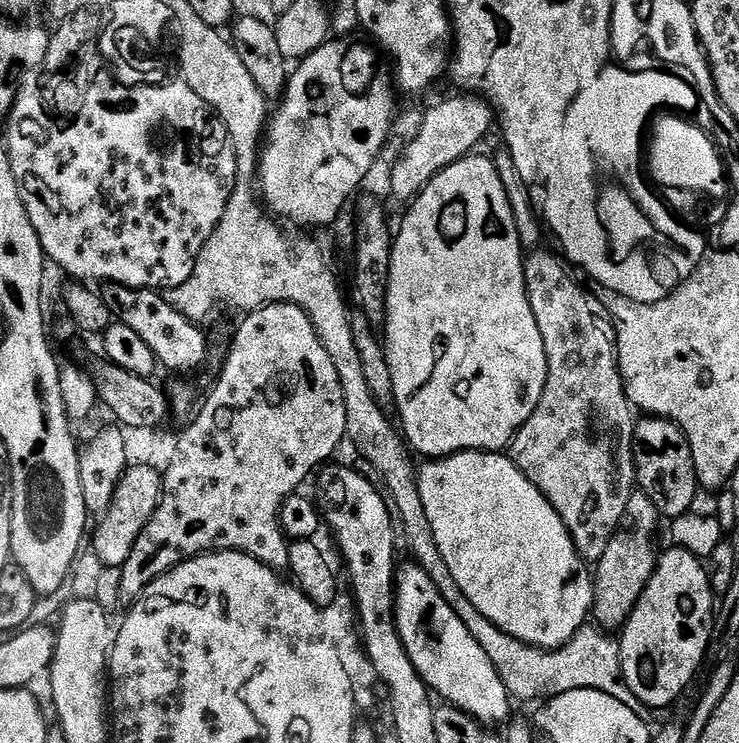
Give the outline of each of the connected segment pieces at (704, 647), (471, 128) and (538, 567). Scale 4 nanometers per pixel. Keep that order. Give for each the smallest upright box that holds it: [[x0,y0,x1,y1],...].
[[618,548,718,708],[392,94,494,202],[418,452,596,650]]

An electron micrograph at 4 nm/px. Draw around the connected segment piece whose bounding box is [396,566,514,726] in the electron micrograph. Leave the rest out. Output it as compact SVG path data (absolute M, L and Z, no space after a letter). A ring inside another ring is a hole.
M419 566L399 569L396 585L396 628L400 631L408 657L414 662L418 674L439 699L440 696L444 699L441 701L453 708L462 709L485 726L503 725L513 715L513 697L498 674L494 662L490 662L478 638L474 638L474 634L466 630L462 618L454 614L450 602L442 598L438 586L430 582L430 574L426 574L426 570Z

